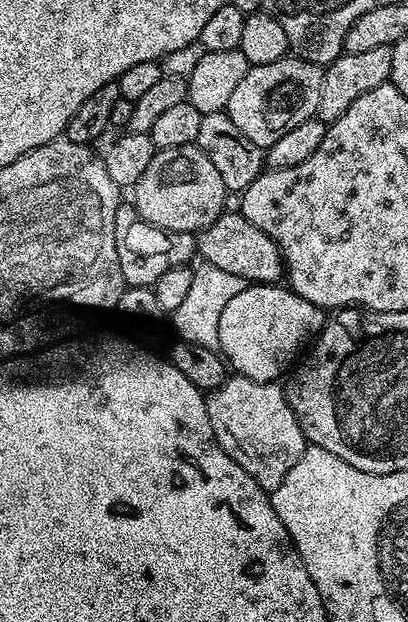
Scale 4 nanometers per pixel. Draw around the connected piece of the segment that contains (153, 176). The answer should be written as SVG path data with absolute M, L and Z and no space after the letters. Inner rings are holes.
M196 144L185 147L169 147L168 149L156 149L153 159L149 159L149 167L141 179L133 186L133 204L142 221L153 223L153 227L161 227L170 233L193 233L198 234L200 229L209 227L225 212L223 205L229 200L229 194L225 183L221 183L221 174L209 163L209 155L205 155Z

